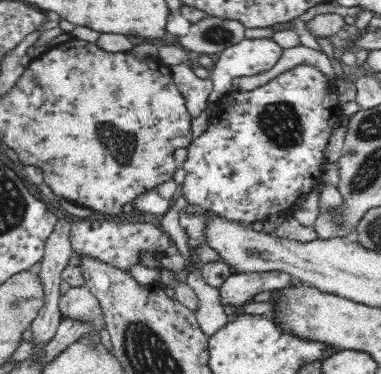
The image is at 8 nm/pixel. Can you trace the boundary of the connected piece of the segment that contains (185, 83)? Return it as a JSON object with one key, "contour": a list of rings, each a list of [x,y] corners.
{"contour":[[[189,63],[170,65],[173,80],[184,96],[186,108],[192,118],[197,118],[208,107],[210,93],[213,90],[211,76],[207,78],[197,77],[192,72]]]}

